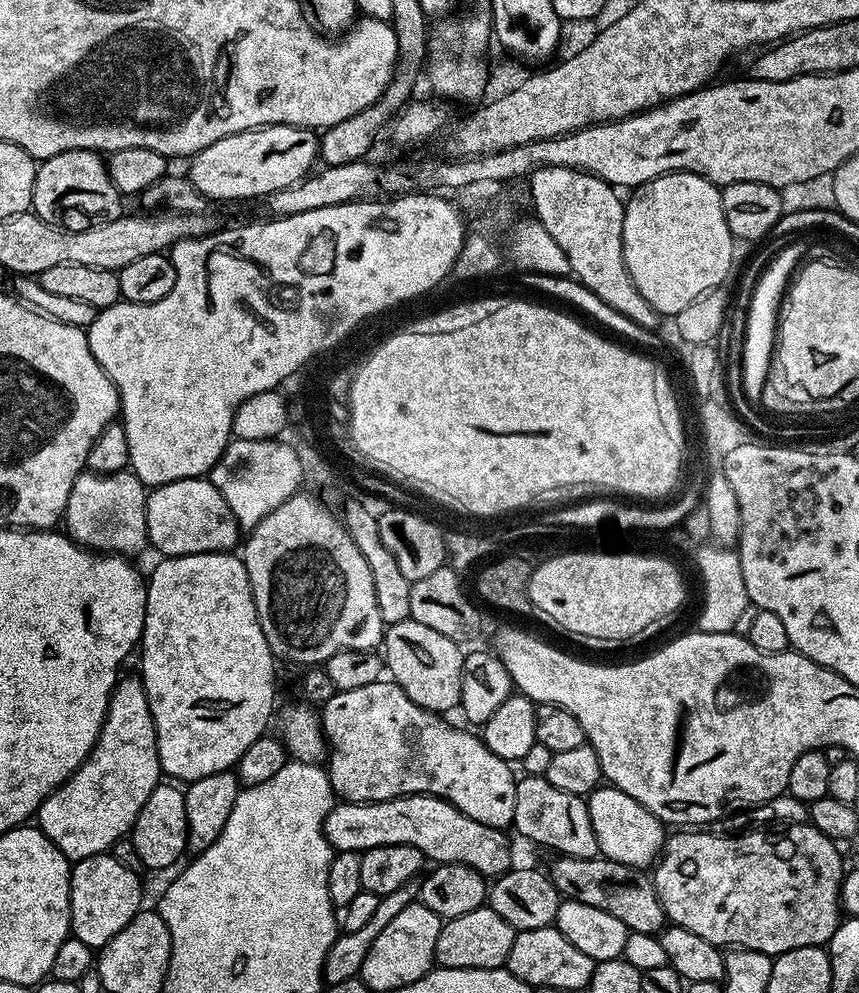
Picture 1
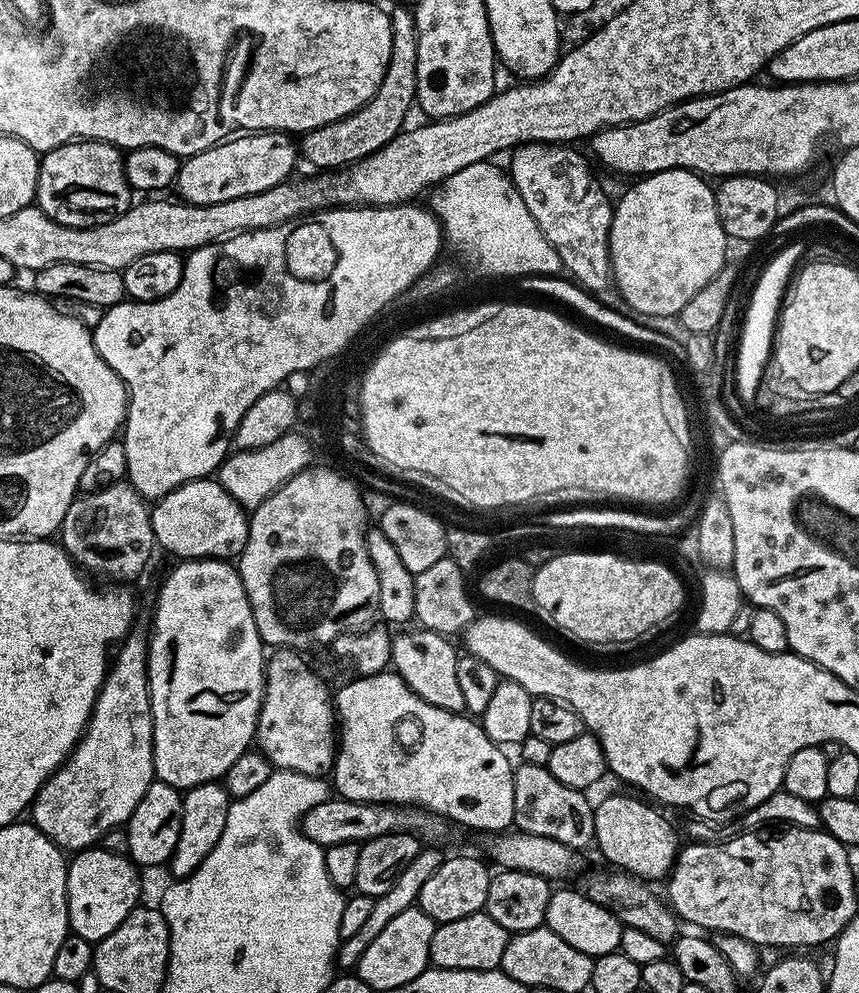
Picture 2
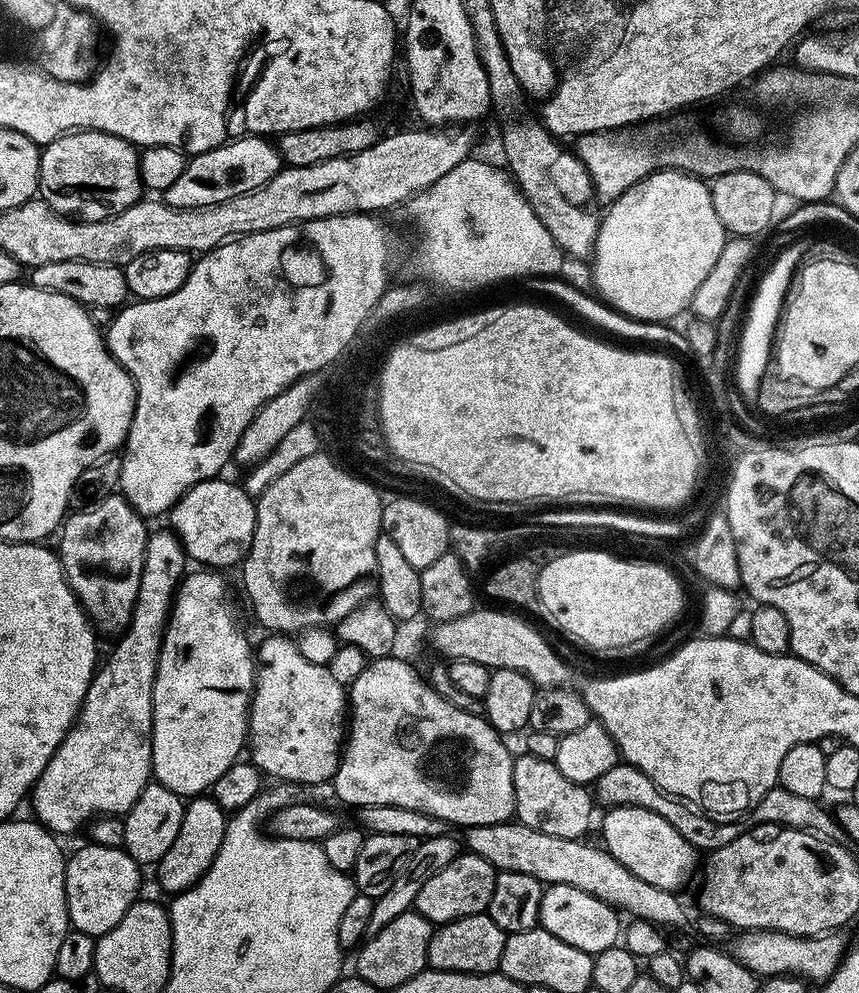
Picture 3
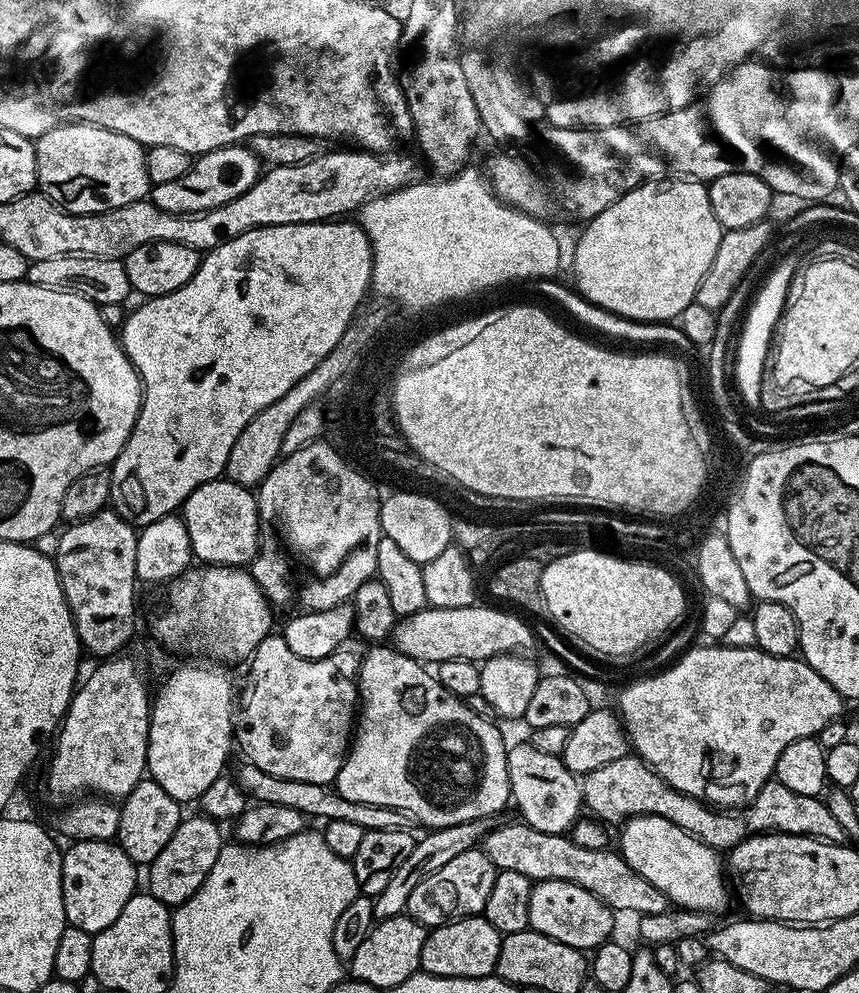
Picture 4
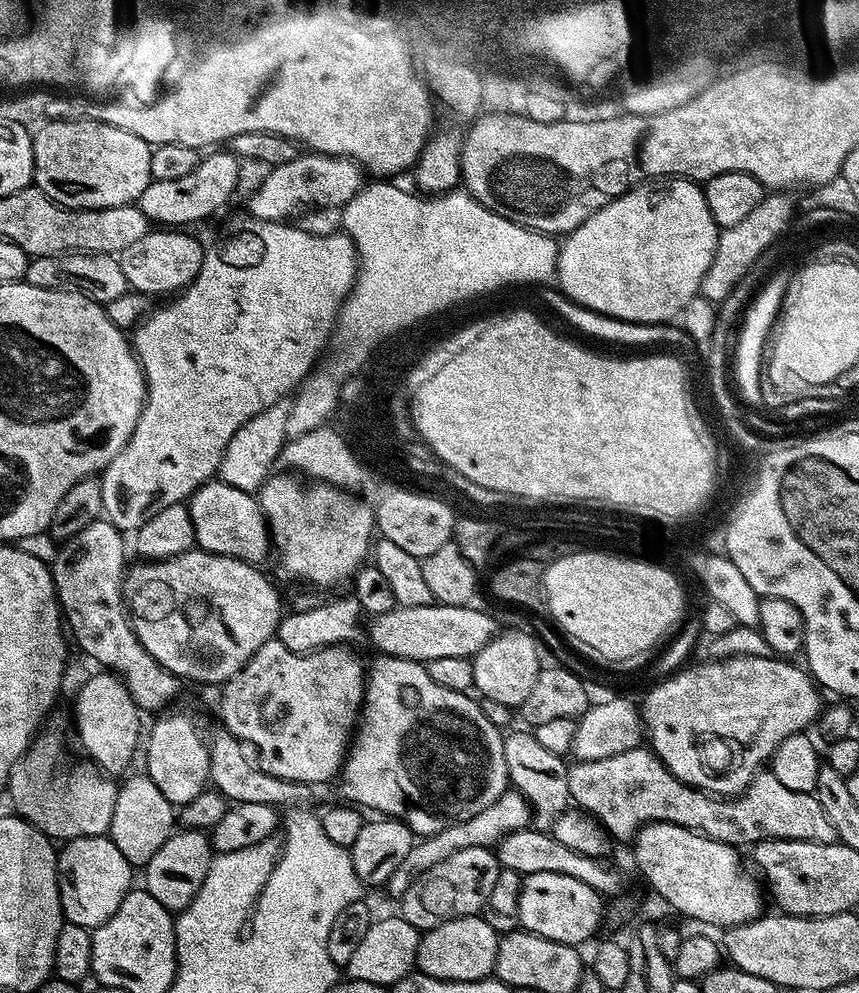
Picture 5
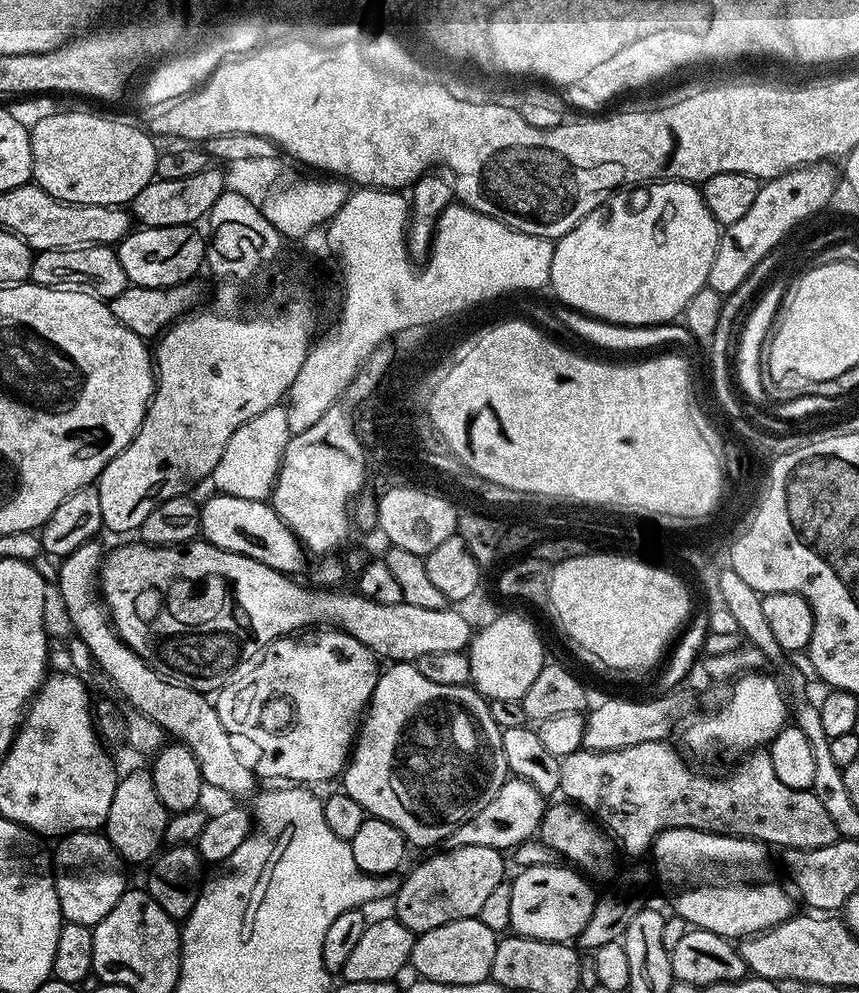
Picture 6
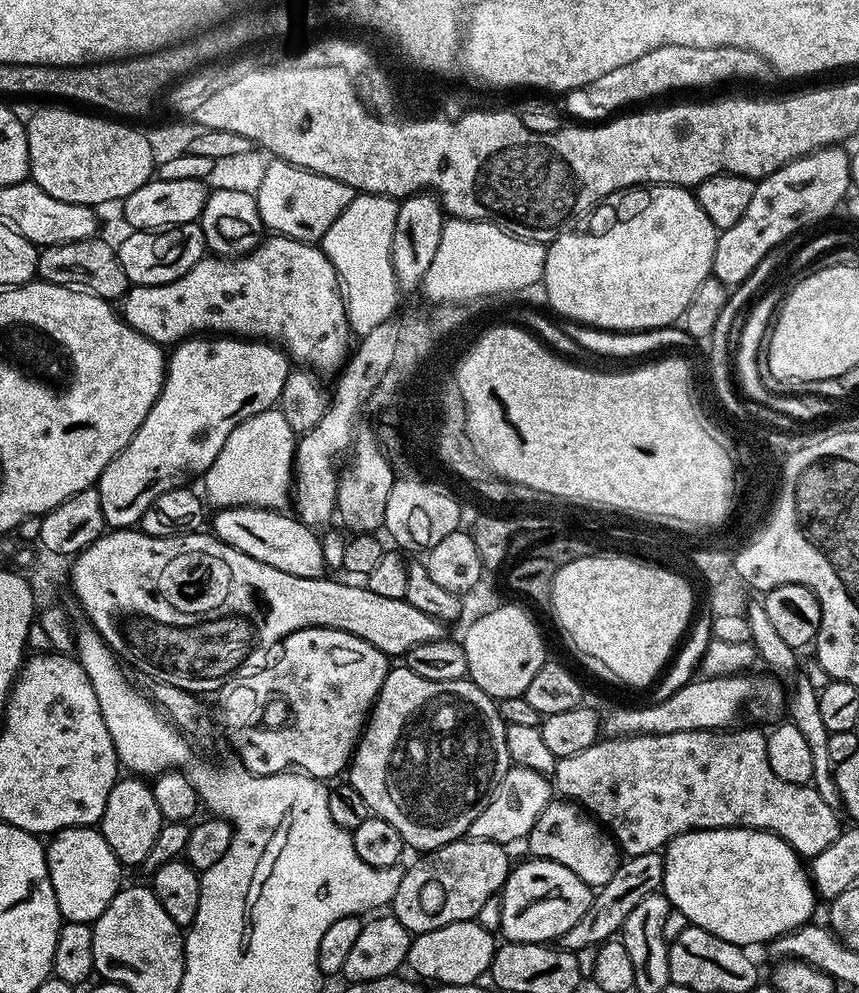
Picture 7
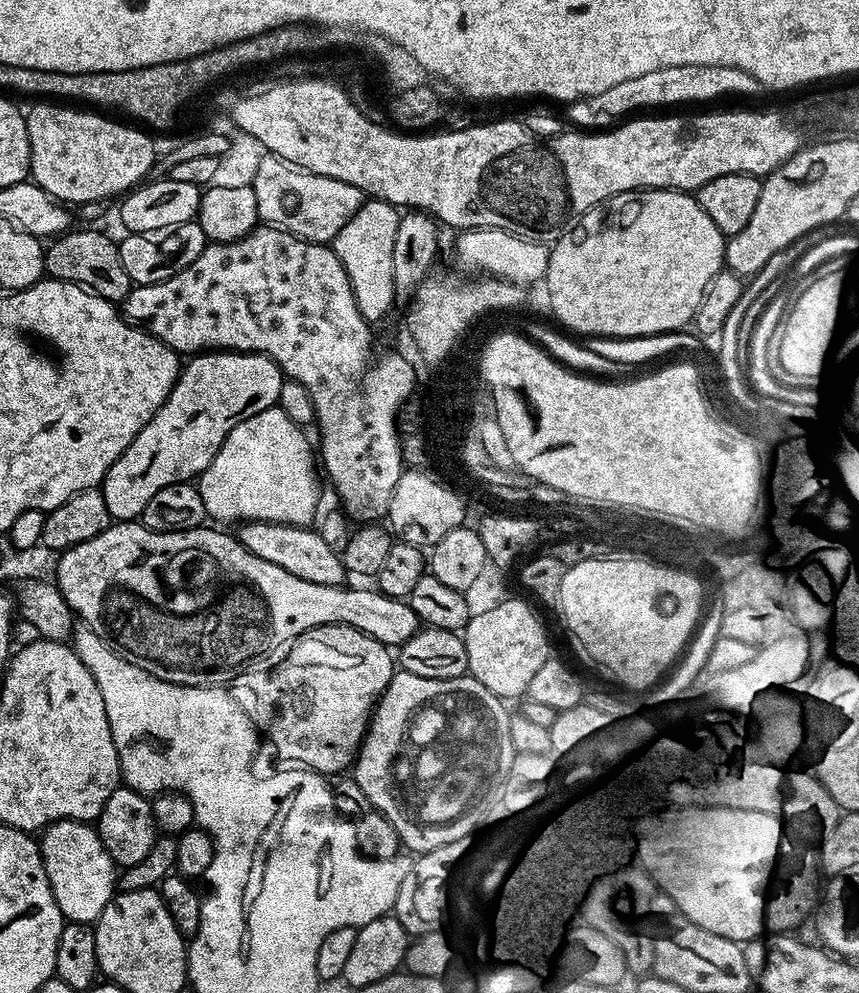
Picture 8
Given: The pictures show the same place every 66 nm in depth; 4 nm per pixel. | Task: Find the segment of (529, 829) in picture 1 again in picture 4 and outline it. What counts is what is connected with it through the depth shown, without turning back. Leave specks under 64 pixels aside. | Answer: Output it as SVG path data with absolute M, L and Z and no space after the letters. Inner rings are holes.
M530 742L508 748L508 781L512 791L510 800L520 811L523 823L550 835L571 833L584 808L584 790L581 781L565 766L563 759L538 750Z

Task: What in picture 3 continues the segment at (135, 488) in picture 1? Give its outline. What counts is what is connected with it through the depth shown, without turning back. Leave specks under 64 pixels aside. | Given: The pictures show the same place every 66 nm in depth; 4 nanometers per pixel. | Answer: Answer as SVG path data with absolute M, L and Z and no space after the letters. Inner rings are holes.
M113 494L75 509L59 529L58 555L64 576L97 633L115 637L132 620L150 531L144 524L145 517L139 516L123 496Z

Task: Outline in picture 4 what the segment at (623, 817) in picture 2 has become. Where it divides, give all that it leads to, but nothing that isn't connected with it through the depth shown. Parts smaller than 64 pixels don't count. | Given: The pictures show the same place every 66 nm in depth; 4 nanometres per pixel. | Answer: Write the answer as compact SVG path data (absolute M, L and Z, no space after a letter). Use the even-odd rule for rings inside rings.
M631 816L630 819L624 821L622 827L619 829L620 832L620 846L618 846L618 853L626 863L629 864L631 870L635 873L640 874L642 878L646 878L646 881L650 882L651 885L656 886L658 890L662 892L677 909L688 909L690 911L698 912L714 912L717 914L724 914L724 911L728 908L728 892L730 896L730 888L724 885L724 876L726 880L726 868L722 863L722 856L717 849L706 846L697 838L692 836L686 830L682 830L678 826L674 826L674 822L666 822L666 818L658 818L657 816Z

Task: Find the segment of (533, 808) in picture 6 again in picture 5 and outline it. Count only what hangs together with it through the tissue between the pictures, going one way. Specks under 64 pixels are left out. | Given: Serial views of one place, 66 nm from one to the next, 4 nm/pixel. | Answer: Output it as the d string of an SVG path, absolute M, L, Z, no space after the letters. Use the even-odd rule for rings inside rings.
M505 790L498 799L490 802L490 806L486 806L486 810L482 810L474 818L466 818L454 826L446 826L446 830L438 830L438 834L417 839L410 854L406 854L406 859L402 861L402 866L398 866L394 874L390 874L386 891L393 898L399 898L422 873L430 870L430 866L438 866L438 862L450 858L450 854L458 854L458 850L471 848L492 848L498 845L504 836L527 829L532 823L532 807L528 804L528 799L521 792Z

